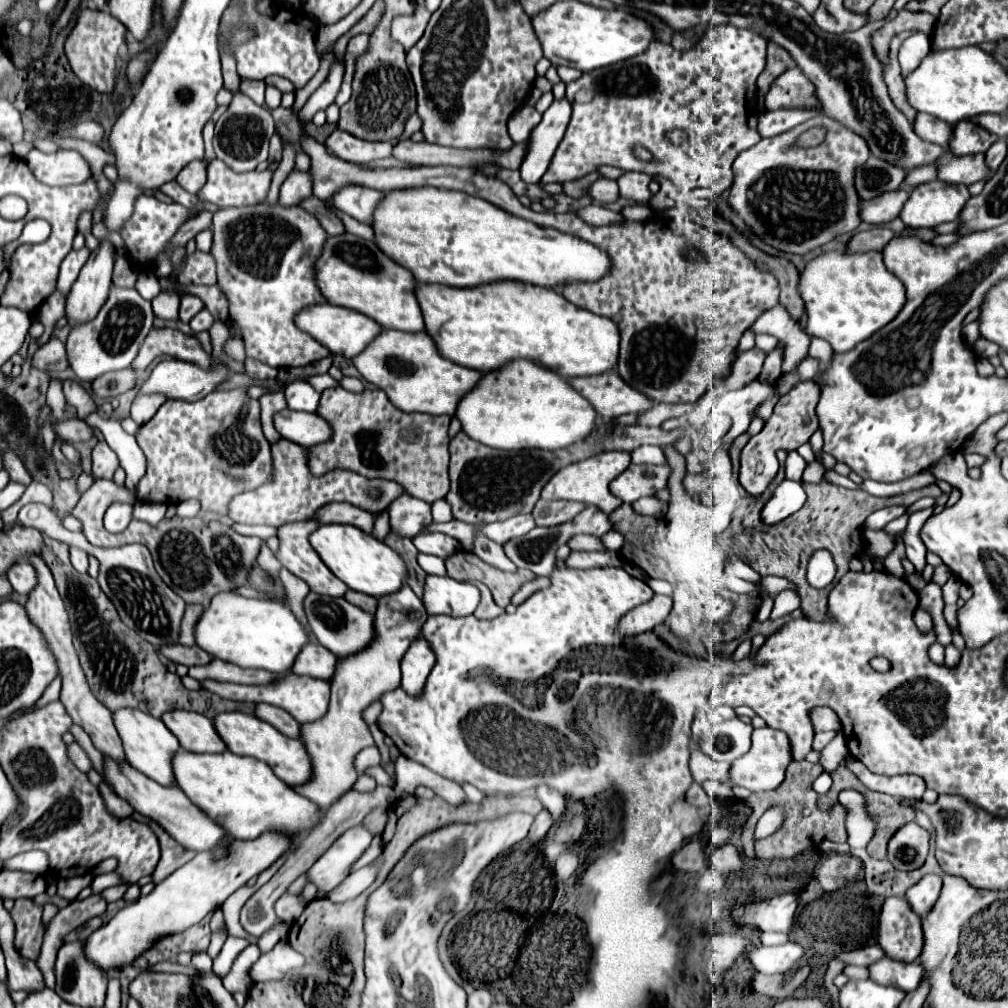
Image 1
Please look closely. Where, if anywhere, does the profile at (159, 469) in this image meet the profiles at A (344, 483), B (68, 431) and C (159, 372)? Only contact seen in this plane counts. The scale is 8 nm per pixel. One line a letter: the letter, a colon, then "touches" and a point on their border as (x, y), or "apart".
A: touches (260, 484)
B: apart
C: touches (190, 400)

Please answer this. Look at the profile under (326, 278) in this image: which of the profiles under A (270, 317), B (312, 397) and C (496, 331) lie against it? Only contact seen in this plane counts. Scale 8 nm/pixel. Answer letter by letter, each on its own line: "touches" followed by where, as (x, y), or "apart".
A: touches (315, 273)
B: apart
C: touches (420, 308)

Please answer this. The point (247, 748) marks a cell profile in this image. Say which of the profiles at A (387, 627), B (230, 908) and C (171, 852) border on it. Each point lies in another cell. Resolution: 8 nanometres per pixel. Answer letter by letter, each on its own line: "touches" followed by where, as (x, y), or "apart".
A: touches (311, 763)
B: apart
C: apart

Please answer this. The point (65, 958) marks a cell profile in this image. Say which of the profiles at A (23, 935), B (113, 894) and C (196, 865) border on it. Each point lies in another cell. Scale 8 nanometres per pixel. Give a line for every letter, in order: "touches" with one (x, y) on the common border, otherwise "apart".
A: apart
B: apart
C: touches (94, 961)

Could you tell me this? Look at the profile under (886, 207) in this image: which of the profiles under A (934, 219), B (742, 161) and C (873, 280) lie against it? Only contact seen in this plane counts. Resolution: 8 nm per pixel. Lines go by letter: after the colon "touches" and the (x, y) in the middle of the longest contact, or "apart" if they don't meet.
A: touches (904, 202)
B: touches (860, 211)
C: apart

